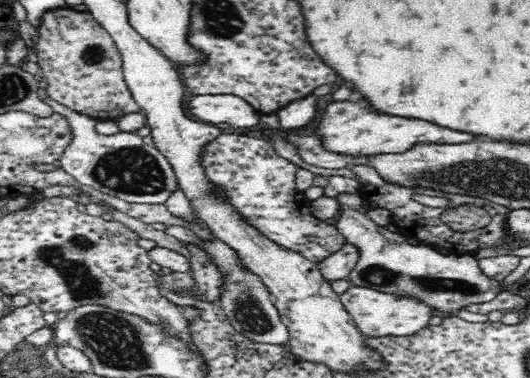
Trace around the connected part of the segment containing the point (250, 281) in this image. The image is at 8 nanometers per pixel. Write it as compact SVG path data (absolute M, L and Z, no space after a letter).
M168 225L166 233L169 236L177 238L177 240L195 243L200 250L207 252L207 255L214 261L216 266L219 266L220 272L222 272L222 298L218 301L221 305L221 310L227 316L230 321L231 327L239 332L247 339L259 343L267 344L282 344L286 345L289 340L288 329L285 324L280 320L277 307L274 305L271 293L265 285L263 285L263 279L259 277L259 274L253 274L239 259L239 256L232 250L228 244L225 244L218 238L213 240L207 240L207 242L200 242L200 238L192 230L183 228L182 226Z

